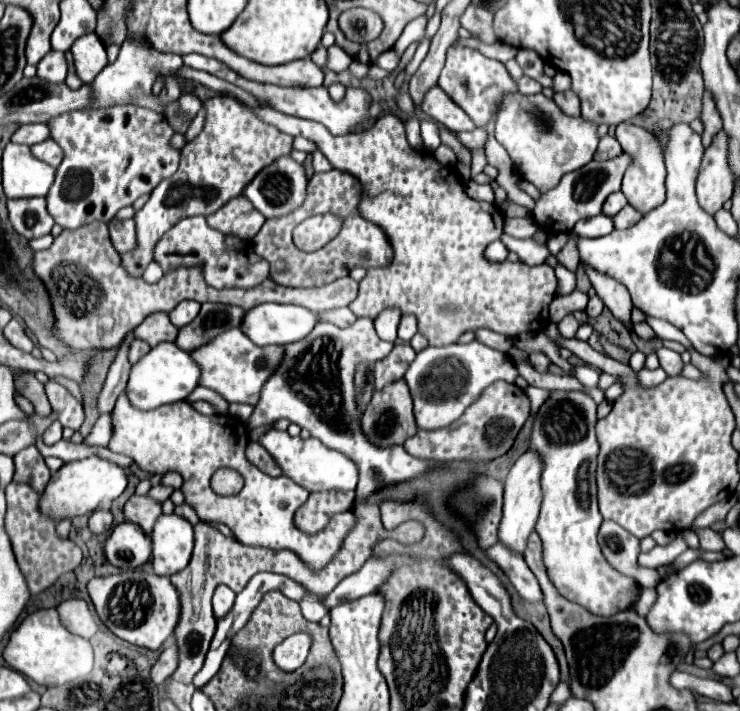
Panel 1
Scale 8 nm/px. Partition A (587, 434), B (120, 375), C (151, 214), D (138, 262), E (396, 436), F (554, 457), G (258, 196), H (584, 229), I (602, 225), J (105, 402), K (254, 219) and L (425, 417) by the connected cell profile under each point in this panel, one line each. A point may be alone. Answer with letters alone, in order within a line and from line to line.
A F
B J
C D
E
G
H I
K
L

